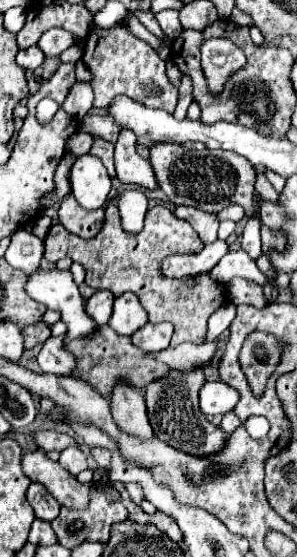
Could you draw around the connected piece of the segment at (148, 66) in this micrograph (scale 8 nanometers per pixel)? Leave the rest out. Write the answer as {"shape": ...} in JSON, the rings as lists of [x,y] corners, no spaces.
{"shape":[[[119,22],[111,28],[101,28],[93,24],[83,48],[83,62],[91,68],[95,76],[95,80],[91,82],[93,94],[95,94],[95,100],[93,100],[95,108],[107,110],[115,96],[125,94],[147,108],[161,108],[167,112],[175,110],[177,88],[169,82],[165,74],[167,62],[161,60],[159,54],[147,42],[133,36],[127,30],[125,22]]]}

